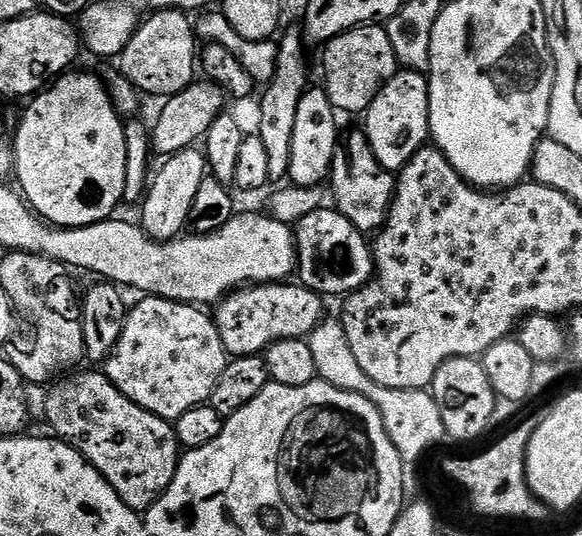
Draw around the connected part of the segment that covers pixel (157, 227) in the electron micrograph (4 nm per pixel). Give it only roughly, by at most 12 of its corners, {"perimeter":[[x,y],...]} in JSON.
{"perimeter":[[202,150],[178,151],[154,172],[141,226],[180,238],[209,178]]}

